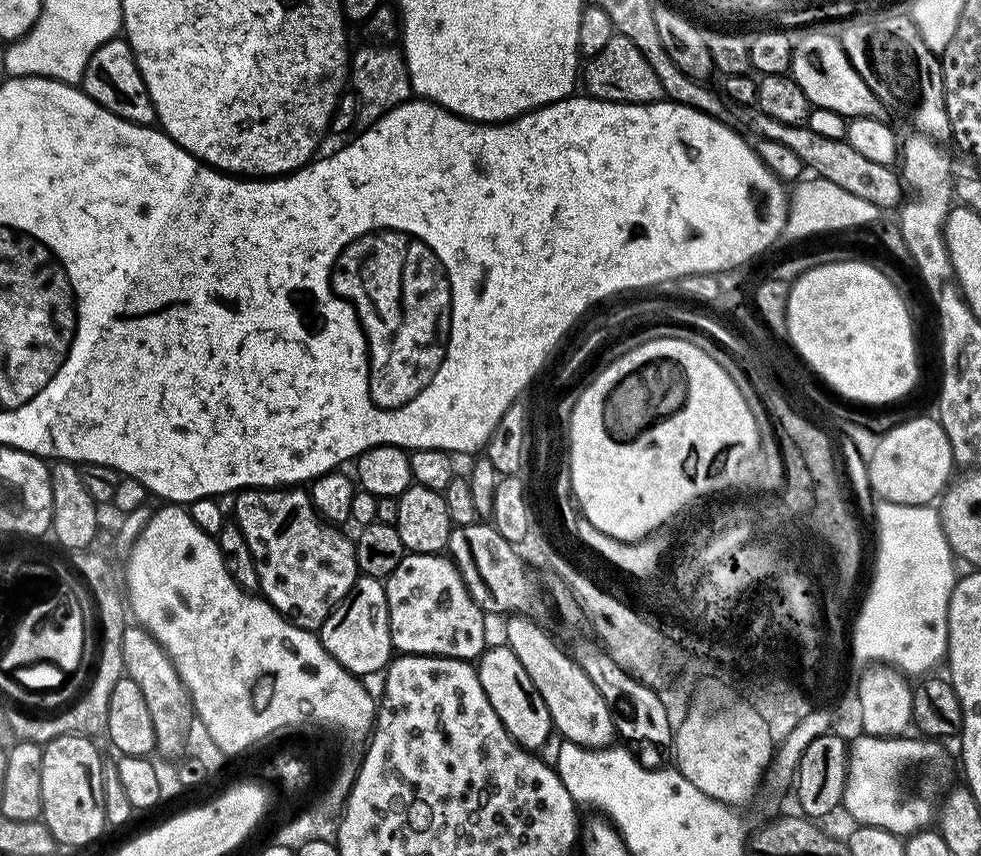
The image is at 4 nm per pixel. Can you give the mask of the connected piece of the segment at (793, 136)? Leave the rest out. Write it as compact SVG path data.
M725 98L724 108L728 108L728 116L724 117L723 122L740 127L743 131L752 132L755 130L755 135L763 139L782 142L794 154L798 154L799 160L804 163L810 172L811 170L814 171L811 173L814 173L819 179L830 181L836 186L842 187L842 190L870 202L875 208L896 210L899 209L905 199L906 188L898 175L897 169L863 158L862 154L859 154L848 144L847 139L828 139L814 133L807 125L778 122L755 105L740 104Z

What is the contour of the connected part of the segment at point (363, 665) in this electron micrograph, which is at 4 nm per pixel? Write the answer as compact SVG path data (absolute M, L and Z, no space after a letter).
M357 575L354 586L318 629L321 646L357 678L383 673L394 656L384 580Z

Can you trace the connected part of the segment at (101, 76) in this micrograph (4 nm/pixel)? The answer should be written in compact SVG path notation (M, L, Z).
M127 39L107 40L86 62L86 70L82 81L82 91L98 106L110 110L118 118L131 124L152 126L157 123L154 102L150 102L150 94L146 90L146 82L138 70L138 62L132 53Z

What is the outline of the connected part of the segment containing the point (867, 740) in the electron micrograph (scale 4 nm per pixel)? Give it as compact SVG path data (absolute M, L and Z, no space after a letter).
M865 734L858 735L859 737L855 741L851 741L848 749L848 777L846 778L846 786L844 787L844 799L842 801L843 811L848 811L850 815L856 819L857 825L865 828L881 828L887 832L893 832L895 836L901 838L907 838L912 835L913 832L919 832L927 829L928 824L937 819L938 805L941 803L942 797L953 787L954 781L952 781L952 760L948 757L948 752L943 748L941 741L936 738L915 738L916 740L906 740L907 738L889 738L886 736L867 736Z

